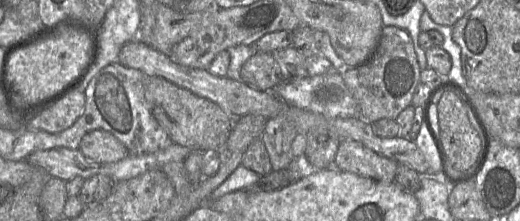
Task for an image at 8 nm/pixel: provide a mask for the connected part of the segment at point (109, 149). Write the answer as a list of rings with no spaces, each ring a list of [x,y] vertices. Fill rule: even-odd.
[[[102,129],[86,133],[78,149],[89,160],[101,163],[117,162],[130,154],[113,134]]]

